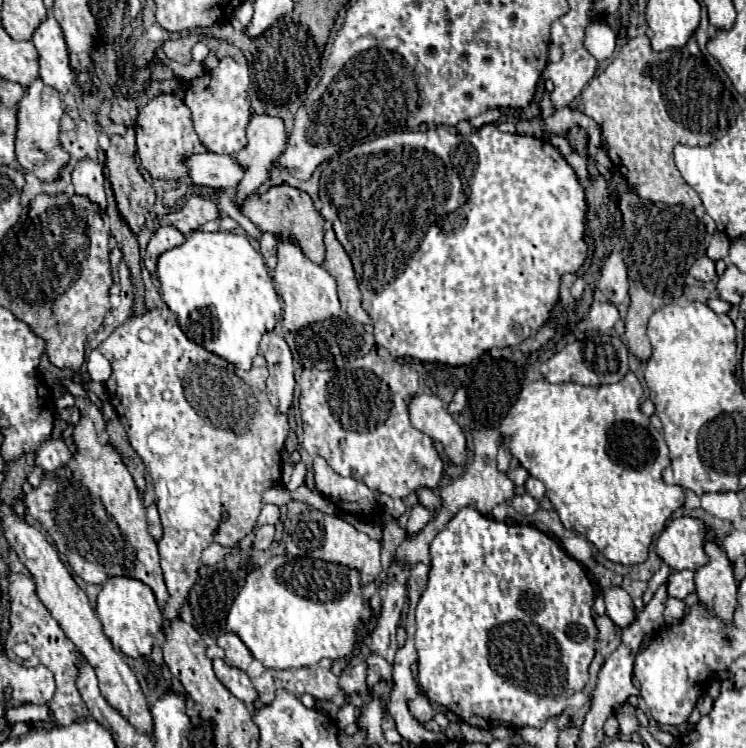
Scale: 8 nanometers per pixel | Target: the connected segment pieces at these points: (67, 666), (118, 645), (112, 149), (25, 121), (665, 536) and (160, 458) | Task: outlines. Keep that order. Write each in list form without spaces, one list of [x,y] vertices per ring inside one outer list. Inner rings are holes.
[[[10,574],[10,632],[6,638],[6,656],[22,666],[46,666],[48,670],[52,670],[54,678],[56,678],[56,692],[52,696],[52,700],[48,702],[50,714],[52,714],[52,722],[56,726],[68,726],[72,724],[72,720],[80,720],[90,716],[78,688],[76,688],[76,676],[78,676],[78,664],[82,658],[82,654],[76,650],[76,646],[66,638],[64,630],[60,628],[60,624],[52,618],[52,614],[46,610],[46,606],[40,602],[38,594],[36,594],[36,584],[32,578],[24,576],[24,574]],[[18,642],[26,642],[32,648],[32,658],[22,660],[14,654],[14,646]]]
[[[124,576],[112,578],[102,586],[96,600],[96,614],[112,646],[130,658],[148,656],[152,652],[154,638],[162,630],[162,622],[164,622],[154,592],[144,582],[124,578]]]
[[[114,134],[110,138],[110,146],[106,150],[106,158],[108,158],[110,184],[112,184],[116,202],[118,202],[118,210],[120,210],[122,218],[128,222],[128,226],[132,228],[132,232],[138,234],[154,206],[154,188],[138,172],[138,166],[136,166],[136,160],[134,160],[134,154],[136,154],[136,144],[134,142],[136,140],[134,140],[132,134],[126,134],[126,136]]]
[[[40,78],[28,86],[24,98],[18,104],[18,140],[16,140],[16,154],[20,166],[34,174],[42,182],[58,180],[62,168],[68,164],[70,154],[60,144],[60,120],[64,116],[64,106],[60,92],[48,88]]]
[[[680,516],[670,520],[666,530],[660,534],[656,542],[656,552],[658,556],[672,568],[672,570],[698,570],[708,562],[708,554],[704,552],[706,542],[718,542],[716,534],[706,526],[700,518],[690,518],[690,516]]]
[[[166,306],[128,318],[98,346],[98,350],[112,364],[112,376],[106,380],[110,404],[118,412],[130,444],[142,458],[156,490],[156,506],[164,528],[158,548],[170,592],[164,616],[174,620],[198,578],[202,550],[214,542],[234,546],[240,538],[250,534],[264,506],[260,500],[262,492],[280,484],[282,448],[290,430],[288,418],[280,416],[272,404],[268,404],[268,368],[260,354],[254,358],[252,370],[236,370],[224,358],[190,342],[176,324],[176,316]],[[222,512],[228,512],[226,522],[220,518]]]

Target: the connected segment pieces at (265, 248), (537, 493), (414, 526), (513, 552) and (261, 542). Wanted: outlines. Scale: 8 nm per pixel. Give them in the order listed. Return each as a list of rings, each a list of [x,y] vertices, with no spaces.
[[[264,232],[262,238],[260,238],[260,254],[264,256],[266,260],[266,266],[272,270],[276,266],[276,246],[278,246],[278,240],[276,236]]]
[[[528,478],[524,486],[526,486],[526,492],[528,492],[530,496],[534,496],[536,500],[542,500],[542,496],[544,496],[544,484],[542,484],[540,480],[536,480],[536,478]]]
[[[416,504],[416,506],[412,506],[410,508],[410,512],[408,512],[408,524],[406,524],[406,534],[408,536],[416,536],[426,524],[428,524],[428,520],[432,518],[432,514],[430,514],[430,510],[428,508],[424,508],[422,504]]]
[[[460,508],[460,512],[448,522],[448,526],[436,534],[436,538],[430,544],[432,554],[432,566],[426,590],[420,596],[420,602],[416,606],[416,650],[418,650],[418,684],[428,700],[442,704],[450,712],[454,712],[462,722],[474,726],[492,730],[496,726],[514,726],[514,728],[542,728],[546,720],[558,718],[566,706],[568,698],[574,692],[584,690],[588,682],[588,666],[594,658],[596,648],[596,624],[592,618],[592,606],[594,606],[594,586],[586,572],[586,568],[566,554],[566,550],[548,534],[540,532],[538,528],[532,528],[528,524],[506,524],[496,522],[494,518],[482,516],[474,508]]]
[[[264,525],[256,532],[256,548],[268,548],[272,544],[275,536],[275,527],[273,525]]]

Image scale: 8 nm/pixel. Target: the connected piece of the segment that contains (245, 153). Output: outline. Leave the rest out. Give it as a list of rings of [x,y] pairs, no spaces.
[[[254,114],[254,116],[250,118],[248,128],[246,128],[246,138],[248,138],[248,144],[246,144],[242,150],[238,150],[238,152],[234,154],[236,162],[238,162],[238,164],[242,166],[242,170],[244,170],[244,178],[242,178],[240,184],[236,186],[236,198],[234,198],[234,202],[236,202],[238,206],[242,206],[242,204],[270,178],[272,168],[276,168],[278,158],[280,158],[280,154],[282,154],[284,148],[286,148],[284,122],[282,122],[282,120],[276,120],[274,116],[258,116],[258,114]]]

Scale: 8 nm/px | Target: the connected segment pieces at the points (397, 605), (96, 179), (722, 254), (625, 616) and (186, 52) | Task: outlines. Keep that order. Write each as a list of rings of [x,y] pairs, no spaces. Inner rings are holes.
[[[390,578],[386,592],[384,592],[384,602],[382,602],[382,612],[378,618],[378,624],[372,632],[372,642],[370,650],[388,662],[394,660],[399,645],[397,642],[397,628],[401,622],[402,609],[406,598],[406,584],[398,578]]]
[[[82,160],[76,164],[72,172],[72,184],[76,194],[86,196],[90,202],[94,202],[98,208],[98,216],[106,220],[106,194],[104,194],[104,174],[102,166],[92,160]]]
[[[714,232],[708,246],[708,256],[712,260],[724,260],[728,256],[728,248],[730,248],[730,238],[722,232]]]
[[[610,588],[604,592],[604,602],[606,602],[606,616],[614,624],[626,628],[628,624],[634,622],[636,610],[628,592],[624,592],[622,588]]]
[[[186,36],[166,41],[162,49],[170,60],[180,62],[180,64],[190,64],[192,62],[192,46],[198,42],[198,36]]]

